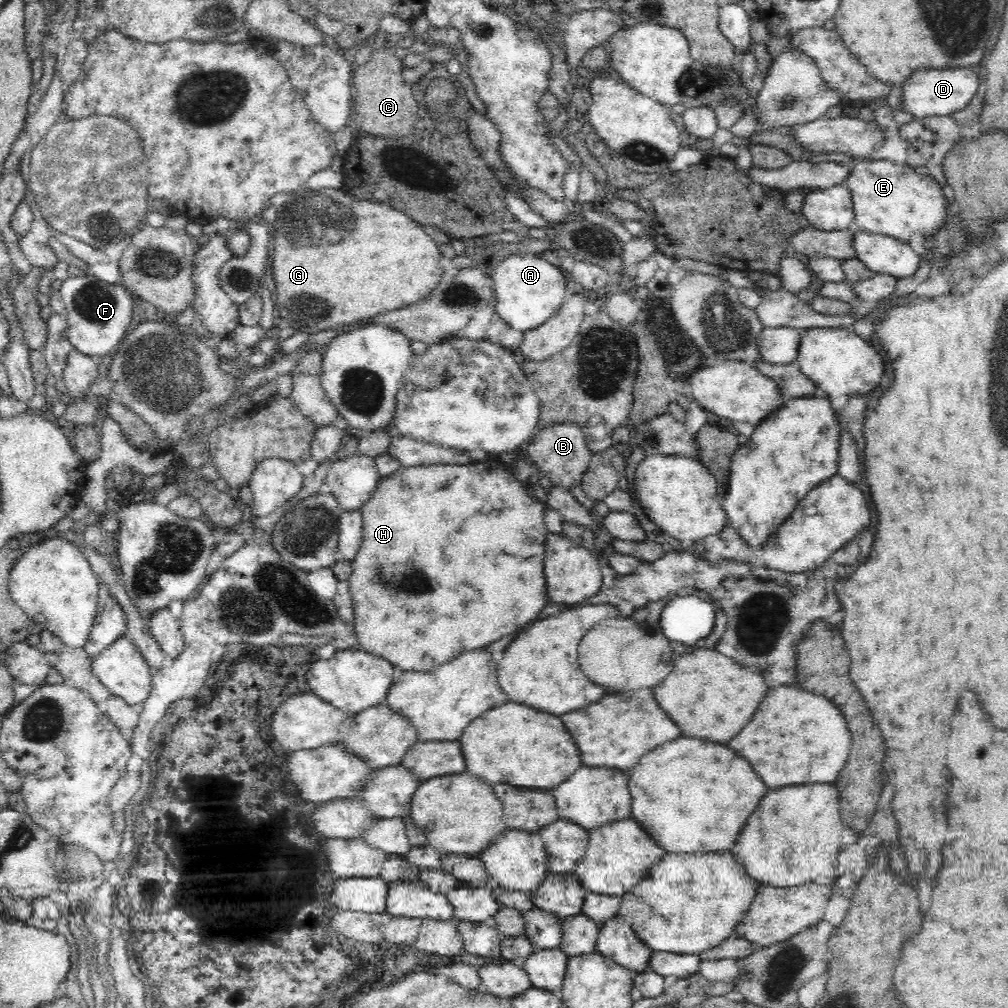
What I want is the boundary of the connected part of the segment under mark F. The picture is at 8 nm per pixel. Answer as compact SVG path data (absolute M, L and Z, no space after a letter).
M89 273L83 277L67 278L57 293L64 303L68 324L64 339L82 354L95 359L112 354L126 336L134 314L134 300L130 292L120 283L107 284Z

